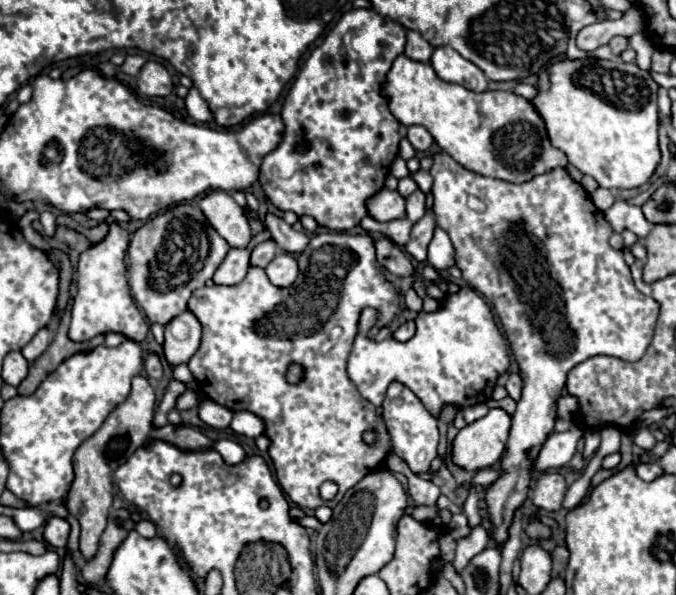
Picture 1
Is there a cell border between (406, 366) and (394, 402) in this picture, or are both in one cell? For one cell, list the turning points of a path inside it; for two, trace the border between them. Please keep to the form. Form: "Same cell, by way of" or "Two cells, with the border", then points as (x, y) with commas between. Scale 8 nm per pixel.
Two cells, with the border (381, 407), (391, 382), (399, 381), (408, 386), (422, 400), (427, 410), (437, 417)

